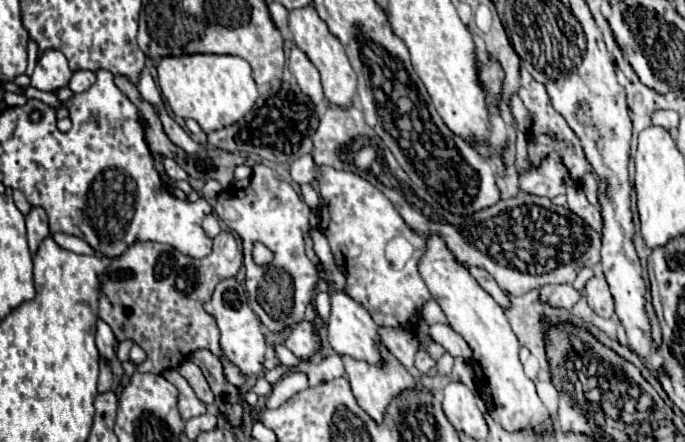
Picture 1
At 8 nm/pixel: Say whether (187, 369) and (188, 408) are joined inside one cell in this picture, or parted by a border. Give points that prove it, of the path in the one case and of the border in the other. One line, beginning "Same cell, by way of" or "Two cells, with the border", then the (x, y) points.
Two cells, with the border (176, 369), (187, 380), (189, 386), (193, 388), (197, 398), (210, 407)

